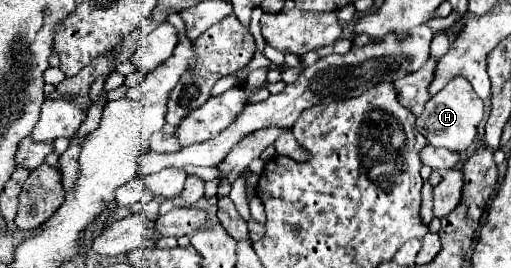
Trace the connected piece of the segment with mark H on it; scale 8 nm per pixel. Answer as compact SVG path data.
M455 77L449 81L423 109L423 113L417 117L417 129L427 139L429 145L445 147L455 153L463 153L469 149L477 137L477 127L483 119L483 101L477 97L473 87L467 79Z

